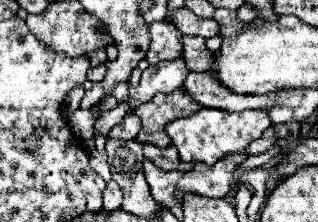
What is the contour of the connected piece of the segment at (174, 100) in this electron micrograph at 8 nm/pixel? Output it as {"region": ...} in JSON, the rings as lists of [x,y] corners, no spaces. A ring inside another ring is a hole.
{"region":[[[175,90],[171,94],[155,94],[149,102],[135,108],[137,116],[143,122],[143,128],[137,136],[139,142],[153,142],[165,148],[171,140],[165,134],[165,124],[177,118],[185,118],[201,110],[201,104],[193,102],[193,98],[183,90]]]}

